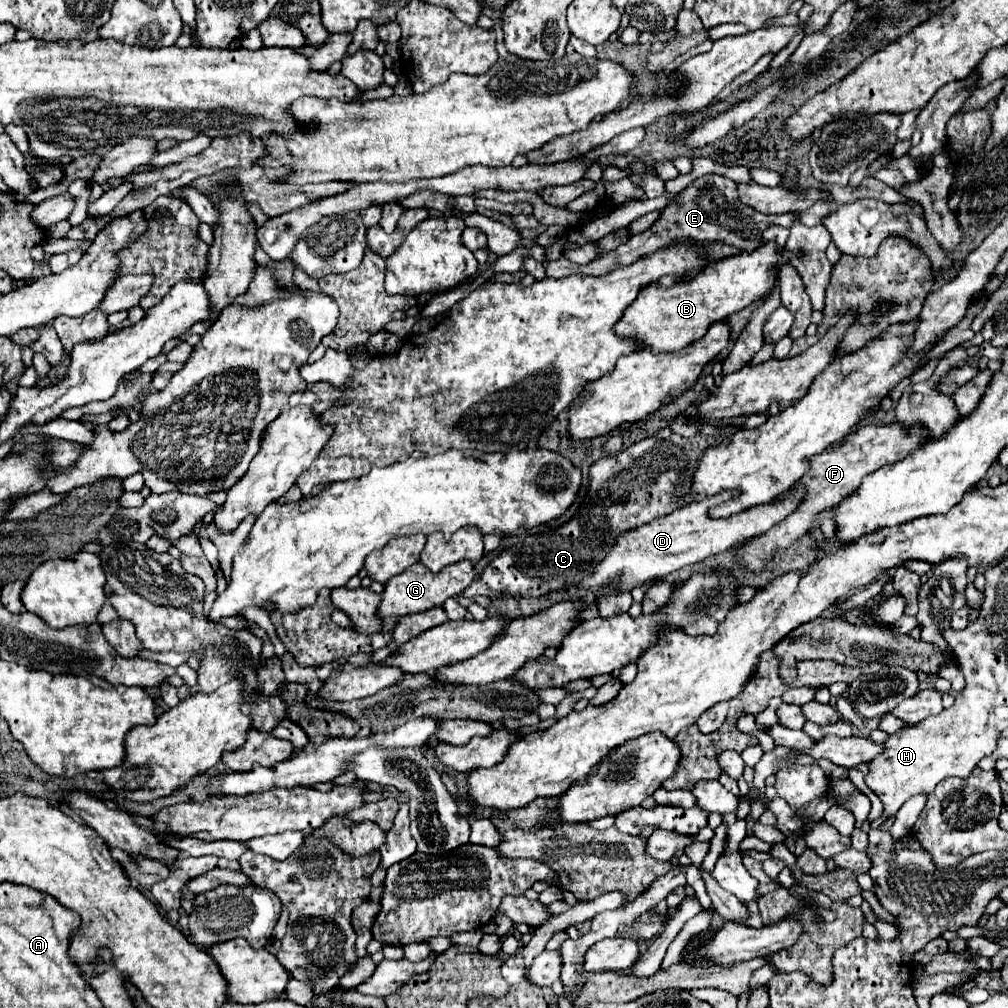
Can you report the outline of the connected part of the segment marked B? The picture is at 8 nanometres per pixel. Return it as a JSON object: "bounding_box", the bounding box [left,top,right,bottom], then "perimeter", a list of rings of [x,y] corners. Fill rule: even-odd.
{"bounding_box":[615,241,799,353],"perimeter":[[[769,241],[751,253],[711,261],[695,279],[677,281],[673,277],[665,277],[665,283],[651,283],[639,293],[635,303],[627,307],[619,325],[615,325],[615,333],[631,337],[643,347],[651,345],[655,353],[679,351],[699,341],[713,323],[723,321],[749,307],[753,301],[767,297],[775,287],[777,269],[787,265],[793,257],[799,257],[799,253],[777,249],[775,241]]]}

